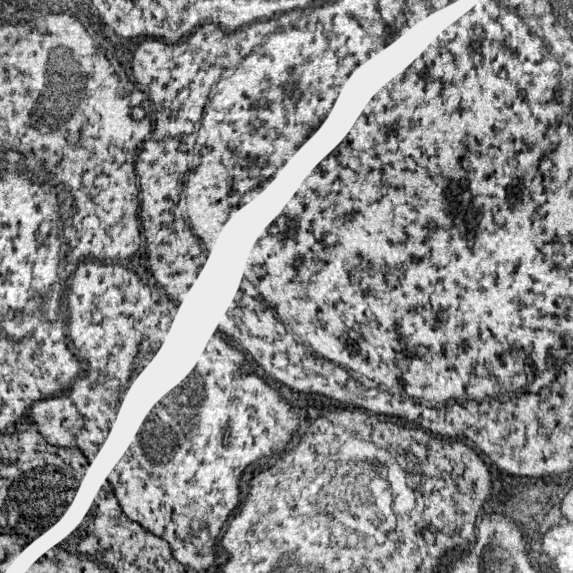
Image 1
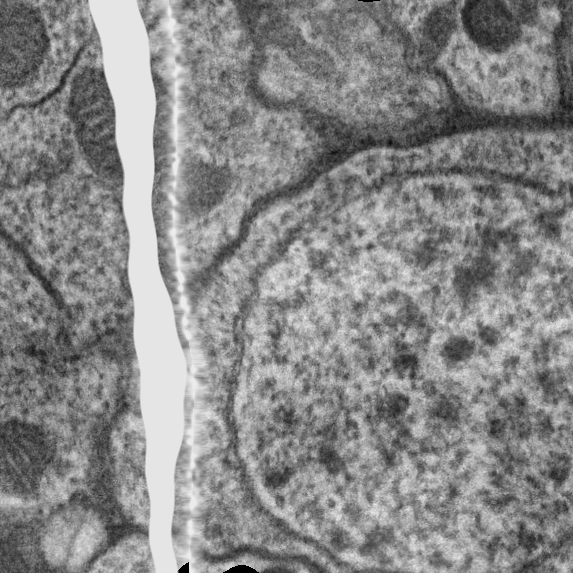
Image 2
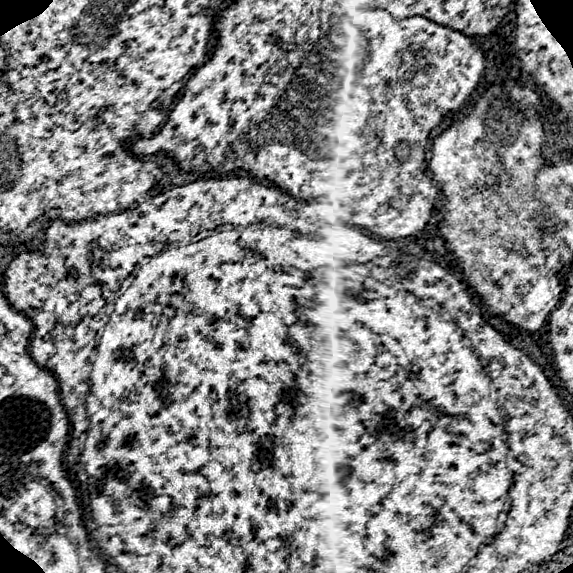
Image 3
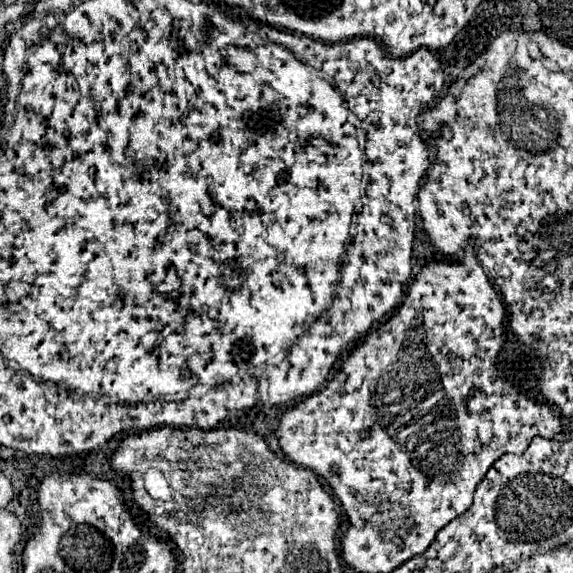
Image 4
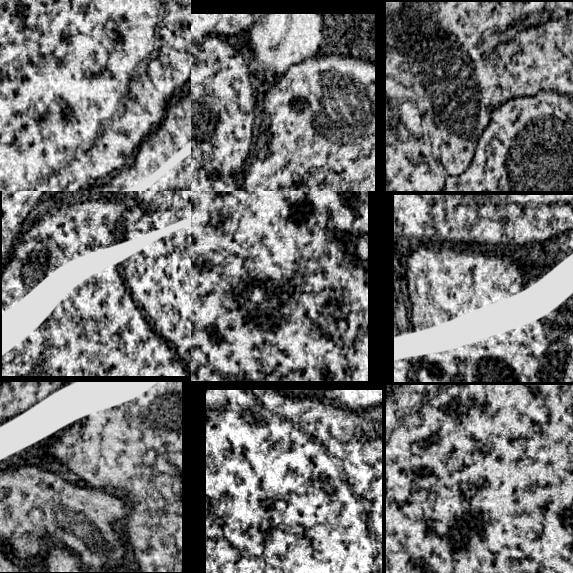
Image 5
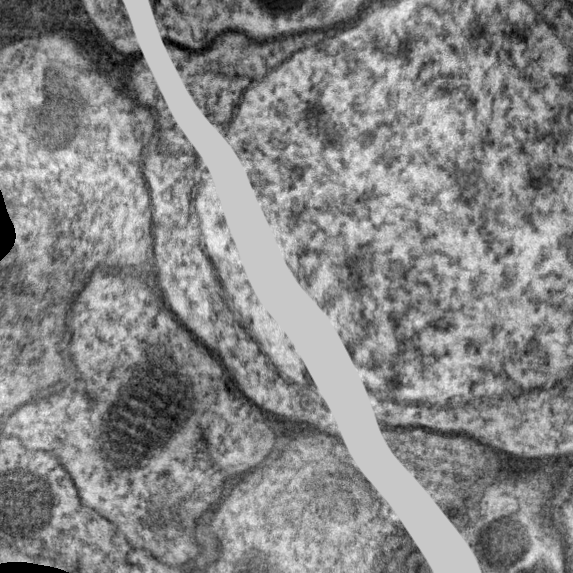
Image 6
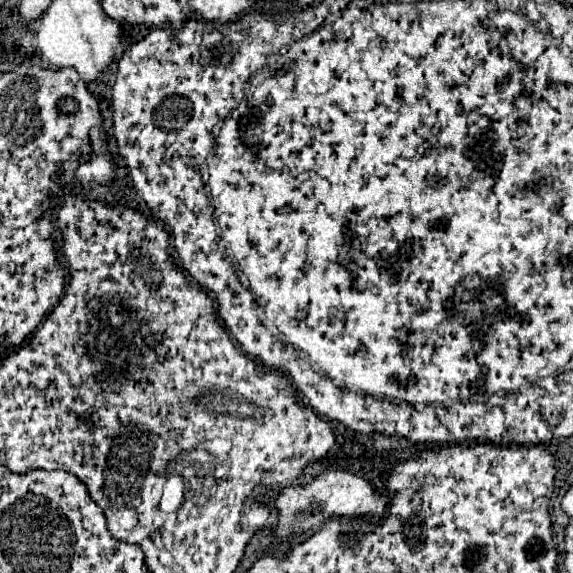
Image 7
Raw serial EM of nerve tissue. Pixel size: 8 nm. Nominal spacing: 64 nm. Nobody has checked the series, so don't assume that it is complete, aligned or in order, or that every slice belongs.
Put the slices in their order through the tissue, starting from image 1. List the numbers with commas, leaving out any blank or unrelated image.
1, 6, 4, 3, 2, 5, 7

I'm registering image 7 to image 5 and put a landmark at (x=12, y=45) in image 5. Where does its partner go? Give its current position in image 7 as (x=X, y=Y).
(x=359, y=254)

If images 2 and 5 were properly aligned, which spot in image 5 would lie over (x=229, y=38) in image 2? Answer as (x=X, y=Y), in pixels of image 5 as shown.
(x=160, y=551)

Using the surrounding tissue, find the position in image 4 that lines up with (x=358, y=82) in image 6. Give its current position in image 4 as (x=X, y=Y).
(x=223, y=79)

